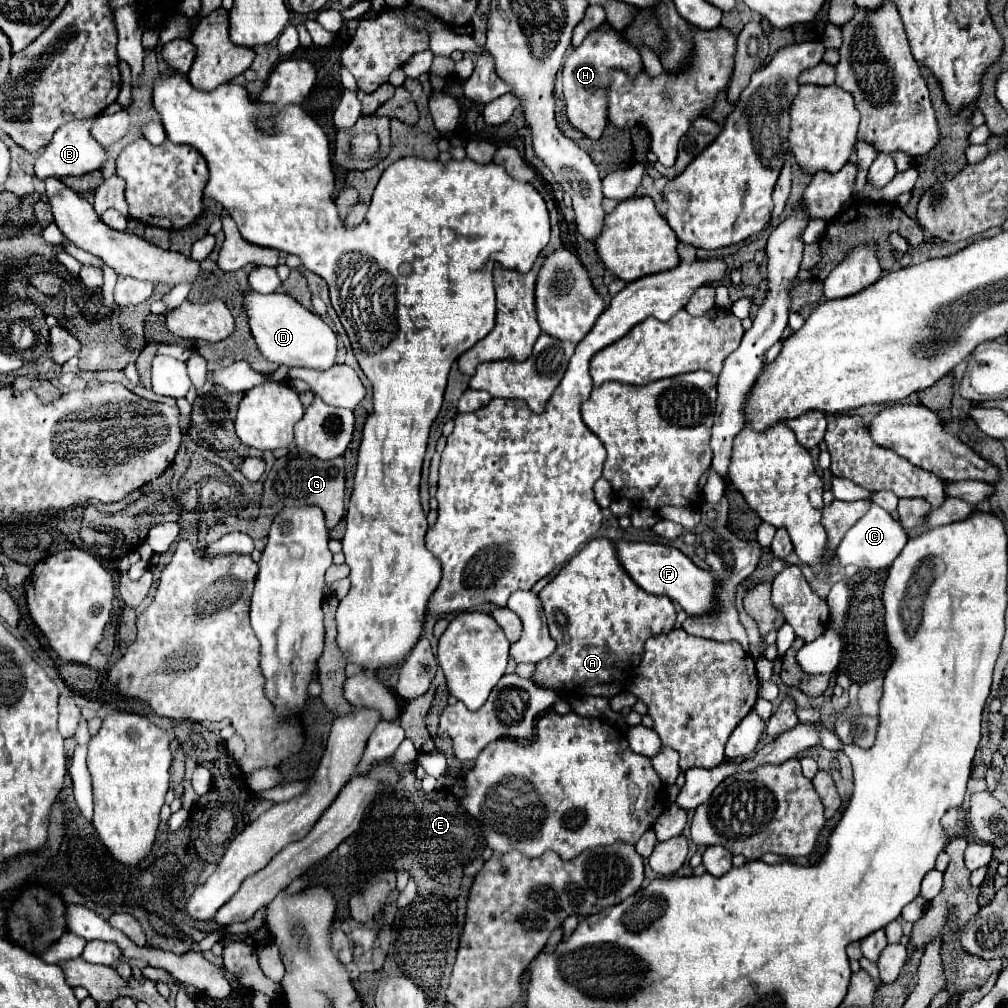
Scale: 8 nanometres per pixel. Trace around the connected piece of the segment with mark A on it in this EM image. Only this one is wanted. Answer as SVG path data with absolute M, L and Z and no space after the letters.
M599 537L589 541L563 569L541 589L539 599L547 617L547 627L553 639L557 641L555 655L543 659L535 669L535 683L541 687L551 687L559 691L583 693L583 695L601 695L615 697L623 691L623 683L617 685L613 679L625 679L631 675L631 657L641 655L643 643L659 633L669 633L675 623L675 607L667 597L645 593L635 581L629 579L623 565L617 557L617 547L613 541Z

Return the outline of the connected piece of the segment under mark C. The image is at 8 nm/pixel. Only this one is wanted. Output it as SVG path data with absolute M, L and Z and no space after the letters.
M871 503L869 511L847 531L835 555L839 557L839 563L843 567L853 563L863 569L885 569L895 561L895 557L901 553L905 543L907 543L907 533L901 527L901 523L893 521L891 515L883 507L879 507L877 503Z

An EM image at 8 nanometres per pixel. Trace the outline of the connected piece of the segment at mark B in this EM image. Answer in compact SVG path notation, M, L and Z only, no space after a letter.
M77 119L71 121L63 127L59 127L59 131L53 135L51 143L43 149L43 153L37 157L35 161L35 175L39 179L47 179L47 177L67 177L67 175L85 175L85 173L93 173L93 171L101 171L107 163L107 149L97 143L91 135L91 127L93 127L95 119Z

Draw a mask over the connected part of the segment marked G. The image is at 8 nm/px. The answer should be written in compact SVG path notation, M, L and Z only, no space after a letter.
M291 451L289 455L277 459L271 467L271 471L265 477L263 483L263 495L261 495L261 513L257 519L251 521L241 521L237 517L227 517L225 521L221 521L219 525L211 527L205 535L207 545L219 541L223 535L233 533L233 531L243 531L253 539L265 537L269 533L271 521L275 519L275 515L289 505L319 505L325 511L325 519L327 519L327 527L333 529L339 519L345 513L345 469L343 467L335 467L331 461L321 461L315 459L311 455L305 455L303 451Z

